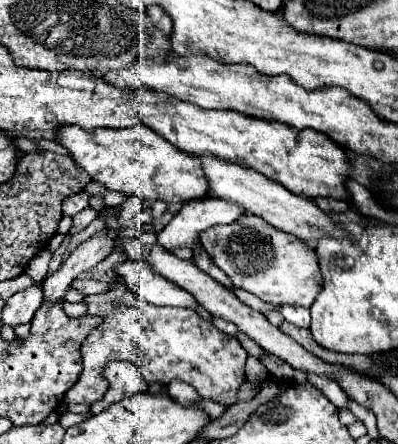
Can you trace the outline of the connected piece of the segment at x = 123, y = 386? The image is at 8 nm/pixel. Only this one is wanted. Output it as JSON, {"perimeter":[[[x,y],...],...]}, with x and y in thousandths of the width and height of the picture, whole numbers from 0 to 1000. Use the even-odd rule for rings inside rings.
{"perimeter":[[[276,815],[261,833],[261,847],[276,860],[276,874],[251,905],[236,905],[226,914],[231,932],[251,932],[276,910],[302,905],[307,896],[322,896],[322,892],[337,892],[337,887],[367,878],[367,865],[362,865],[347,829],[332,824],[327,815]]]}

